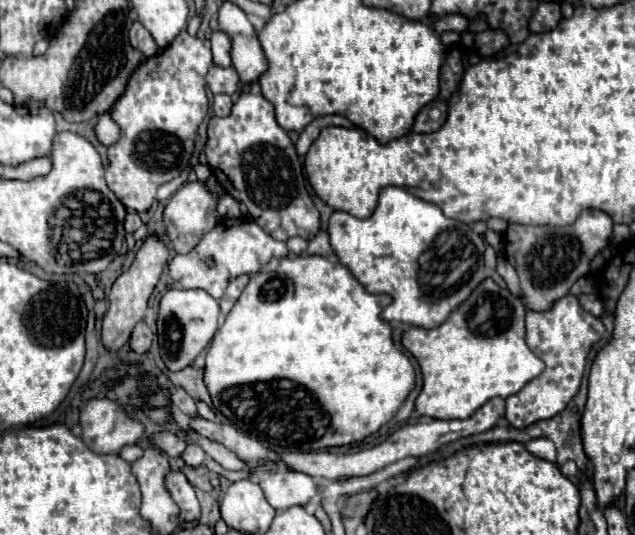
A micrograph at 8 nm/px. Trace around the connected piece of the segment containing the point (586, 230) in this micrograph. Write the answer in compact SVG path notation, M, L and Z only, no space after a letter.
M583 210L583 214L575 220L575 224L569 224L569 226L525 226L525 224L515 224L515 222L509 224L509 228L507 228L507 232L505 232L505 258L507 258L509 264L517 270L517 276L519 276L519 280L521 280L521 292L523 292L523 296L521 296L519 300L523 302L523 306L525 306L527 310L531 310L531 312L545 312L545 310L551 310L553 304L555 304L559 298L563 298L563 296L569 294L571 286L573 286L581 276L589 274L591 260L609 244L611 230L613 230L613 220L611 220L605 212L601 212L601 210Z

